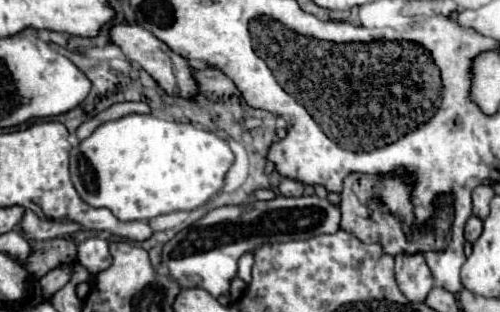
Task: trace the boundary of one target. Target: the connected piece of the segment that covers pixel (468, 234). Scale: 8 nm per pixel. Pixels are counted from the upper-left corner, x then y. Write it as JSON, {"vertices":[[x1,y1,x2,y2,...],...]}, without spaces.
{"vertices":[[469,217,467,225,465,225,465,239,467,239,469,243,475,243,475,241,479,239,481,231,483,231,483,221,477,219,477,217]]}

